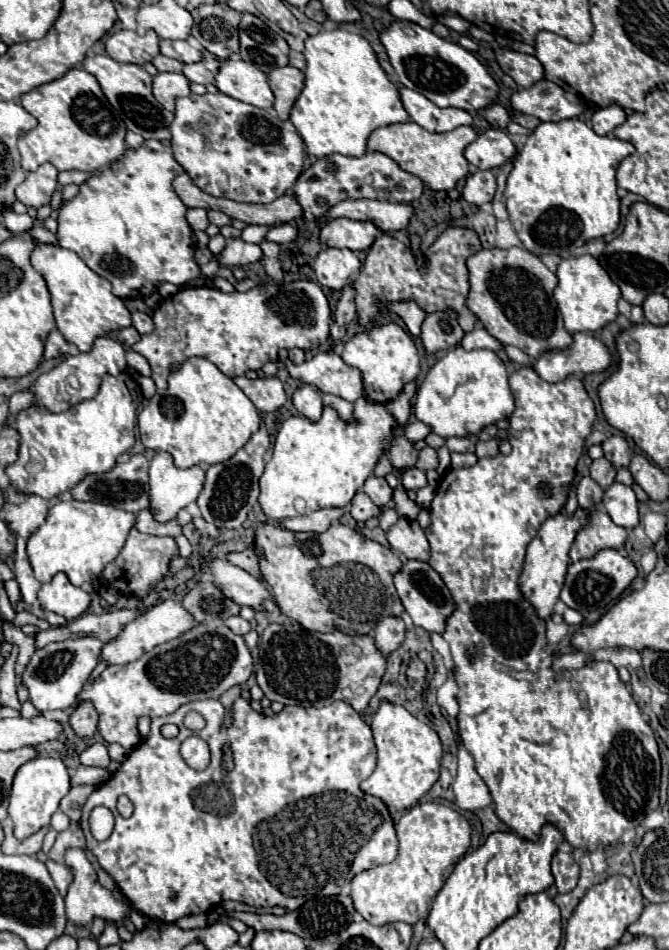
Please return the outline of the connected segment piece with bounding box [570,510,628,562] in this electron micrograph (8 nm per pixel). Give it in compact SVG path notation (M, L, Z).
M596 510L590 522L576 534L570 550L572 562L588 560L604 548L622 548L628 534L622 526L616 526L604 510Z

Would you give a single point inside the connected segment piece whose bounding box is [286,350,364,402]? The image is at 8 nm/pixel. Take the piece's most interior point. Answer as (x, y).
(327, 370)

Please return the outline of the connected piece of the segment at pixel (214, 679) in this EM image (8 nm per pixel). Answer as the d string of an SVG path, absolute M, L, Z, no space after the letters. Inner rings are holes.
M196 624L176 640L160 644L136 662L108 666L92 686L78 694L80 700L92 700L100 716L100 734L106 742L118 742L126 750L140 744L136 720L140 716L166 716L182 704L204 698L218 698L236 684L244 684L252 674L252 656L242 636L224 624Z

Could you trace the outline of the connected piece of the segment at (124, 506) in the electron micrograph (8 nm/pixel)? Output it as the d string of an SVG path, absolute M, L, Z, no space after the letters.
M132 454L126 462L116 464L110 472L86 476L80 484L72 488L72 496L76 500L112 504L114 508L120 508L126 512L144 510L148 508L148 460L142 454Z

